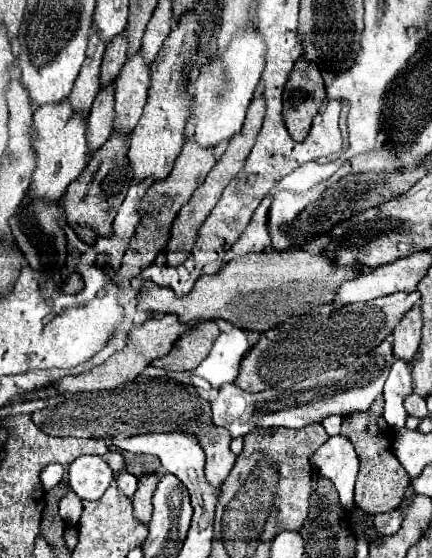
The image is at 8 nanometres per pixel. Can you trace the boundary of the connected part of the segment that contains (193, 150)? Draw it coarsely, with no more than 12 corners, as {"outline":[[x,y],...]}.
{"outline":[[186,139],[170,175],[140,201],[140,225],[114,283],[164,251],[182,205],[214,167],[214,149]]}

